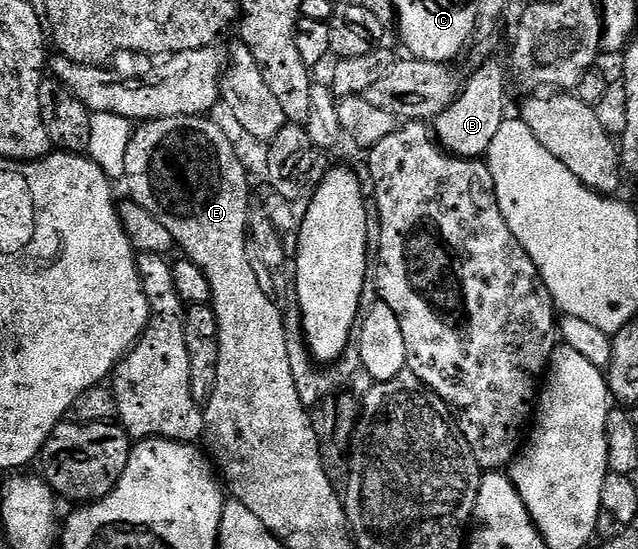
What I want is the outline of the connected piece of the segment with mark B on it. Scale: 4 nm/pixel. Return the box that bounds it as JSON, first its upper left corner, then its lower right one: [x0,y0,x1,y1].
[434,60,509,160]

